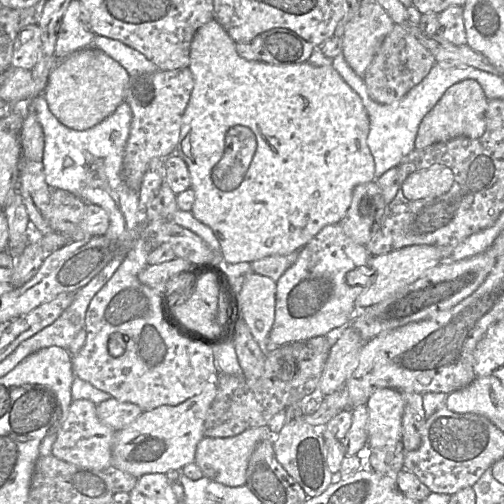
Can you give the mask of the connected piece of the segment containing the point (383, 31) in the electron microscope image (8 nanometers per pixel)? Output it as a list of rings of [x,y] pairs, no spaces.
[[[371,1],[359,6],[354,17],[346,24],[342,38],[342,54],[350,67],[364,78],[378,48],[391,32],[394,22],[387,12],[376,2]]]

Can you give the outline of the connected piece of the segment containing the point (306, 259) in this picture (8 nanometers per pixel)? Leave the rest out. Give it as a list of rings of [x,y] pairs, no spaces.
[[[339,224],[322,228],[299,250],[296,262],[276,281],[275,318],[267,339],[267,347],[305,341],[319,336],[334,336],[341,331],[357,311],[356,298],[367,291],[376,279],[376,271],[369,265],[370,259],[371,255],[366,246],[351,240]]]

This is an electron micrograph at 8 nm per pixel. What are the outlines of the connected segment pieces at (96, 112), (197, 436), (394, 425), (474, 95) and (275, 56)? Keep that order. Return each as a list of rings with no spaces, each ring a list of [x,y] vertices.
[[[91,45],[60,59],[43,92],[50,112],[64,126],[87,130],[109,117],[124,102],[130,75],[117,61]]]
[[[216,379],[209,381],[202,391],[176,406],[160,406],[143,411],[125,428],[114,431],[112,467],[139,478],[144,474],[180,470],[195,461],[196,447],[204,438],[207,412],[216,396]]]
[[[378,388],[370,395],[366,405],[369,412],[368,446],[381,447],[400,441],[404,412],[402,392],[392,388]]]
[[[467,79],[453,84],[421,120],[415,138],[415,149],[423,149],[456,137],[480,138],[486,128],[487,107],[488,99],[477,81]]]
[[[273,28],[255,36],[250,45],[257,60],[274,64],[298,64],[308,60],[314,45],[287,28]]]

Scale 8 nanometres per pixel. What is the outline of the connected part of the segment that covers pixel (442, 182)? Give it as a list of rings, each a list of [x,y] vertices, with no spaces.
[[[435,164],[410,174],[402,184],[402,193],[412,201],[434,198],[447,193],[452,184],[452,171],[444,165]]]

